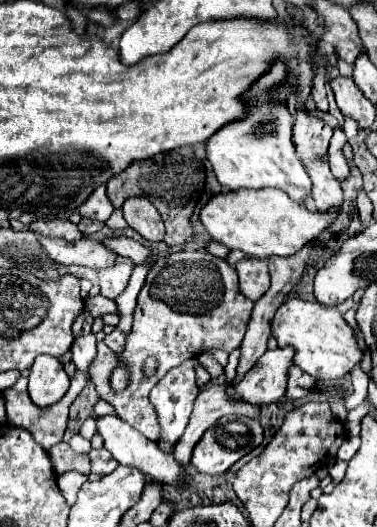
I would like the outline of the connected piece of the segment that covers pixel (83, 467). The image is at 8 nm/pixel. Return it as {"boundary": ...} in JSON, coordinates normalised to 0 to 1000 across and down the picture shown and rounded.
{"boundary":[[[156,839],[130,854],[146,896],[167,899],[183,892],[204,892],[215,899],[236,899],[236,869],[231,861],[199,861],[178,839]]]}

